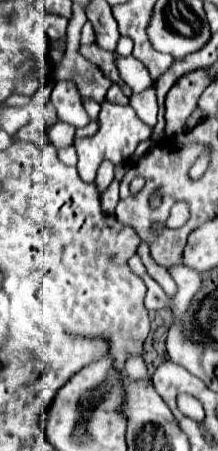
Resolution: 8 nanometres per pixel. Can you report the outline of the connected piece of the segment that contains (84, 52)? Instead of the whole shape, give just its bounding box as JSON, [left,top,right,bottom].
[81,44,133,97]

